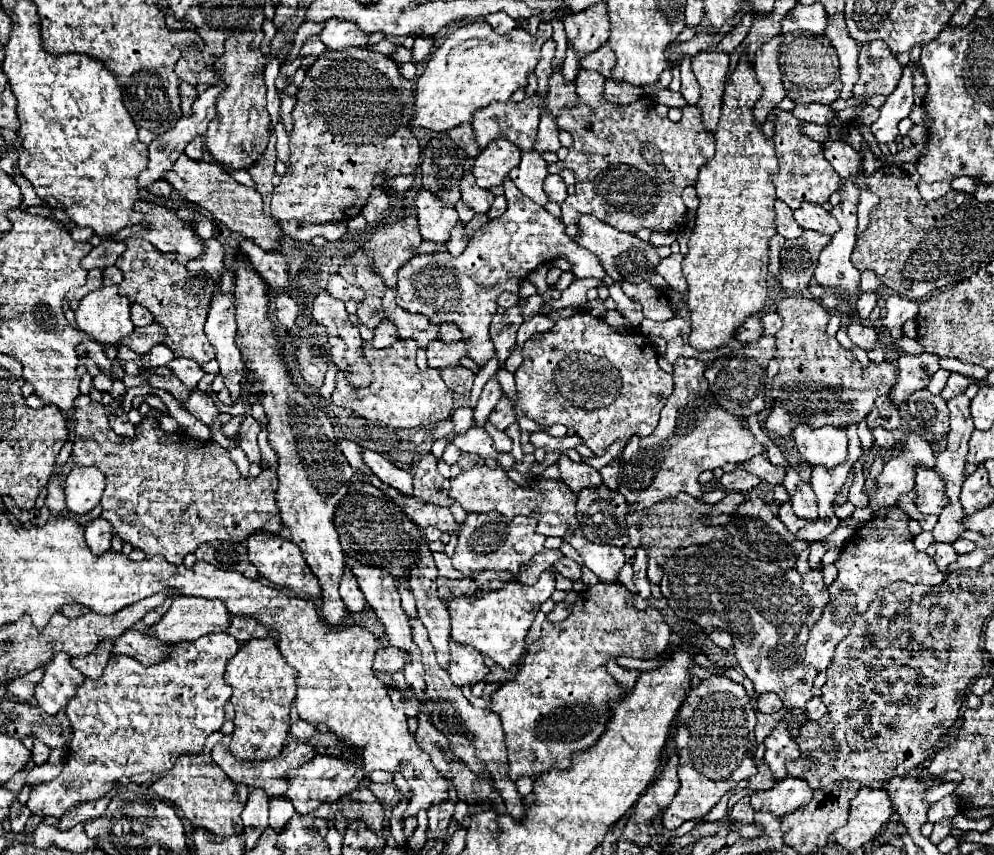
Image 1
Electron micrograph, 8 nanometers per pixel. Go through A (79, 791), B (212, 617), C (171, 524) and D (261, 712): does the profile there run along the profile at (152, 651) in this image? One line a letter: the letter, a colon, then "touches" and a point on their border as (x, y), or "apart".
A: touches (140, 662)
B: touches (156, 638)
C: apart
D: apart

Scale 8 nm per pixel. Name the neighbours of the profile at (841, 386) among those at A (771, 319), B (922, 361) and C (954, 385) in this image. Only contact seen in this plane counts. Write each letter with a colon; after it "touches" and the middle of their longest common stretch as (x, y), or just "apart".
A: touches (781, 322)
B: touches (896, 379)
C: apart

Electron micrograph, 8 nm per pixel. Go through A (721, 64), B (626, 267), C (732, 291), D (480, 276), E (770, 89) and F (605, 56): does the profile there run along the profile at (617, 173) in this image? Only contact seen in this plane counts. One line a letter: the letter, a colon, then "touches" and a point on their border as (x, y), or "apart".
A: touches (702, 120)
B: touches (602, 222)
C: touches (708, 159)
D: touches (564, 230)
E: apart
F: touches (594, 70)

